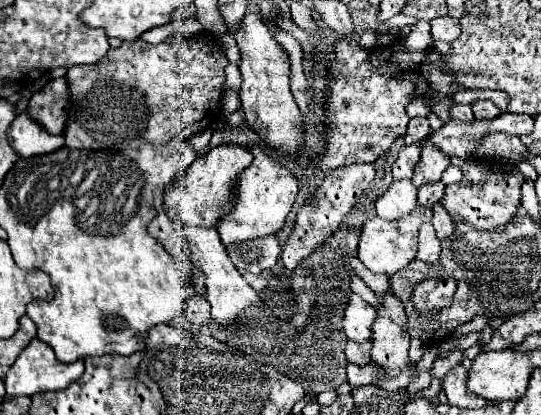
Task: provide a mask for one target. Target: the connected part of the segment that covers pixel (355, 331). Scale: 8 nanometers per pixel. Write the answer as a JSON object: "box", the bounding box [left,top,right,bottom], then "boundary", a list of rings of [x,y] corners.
{"box":[344,292,376,342],"boundary":[[[356,292],[346,298],[344,308],[344,332],[354,342],[366,342],[372,338],[372,324],[376,320],[376,310],[364,302]]]}

